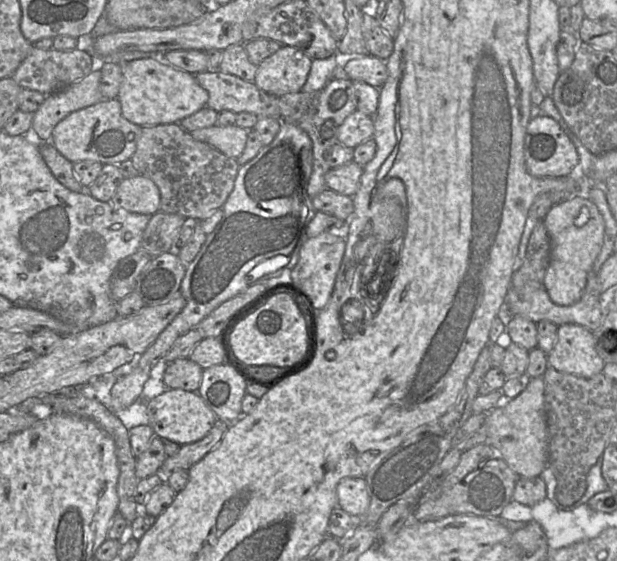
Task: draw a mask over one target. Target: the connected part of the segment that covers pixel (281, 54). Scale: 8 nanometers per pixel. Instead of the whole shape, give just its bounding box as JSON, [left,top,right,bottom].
[254,45,312,97]

